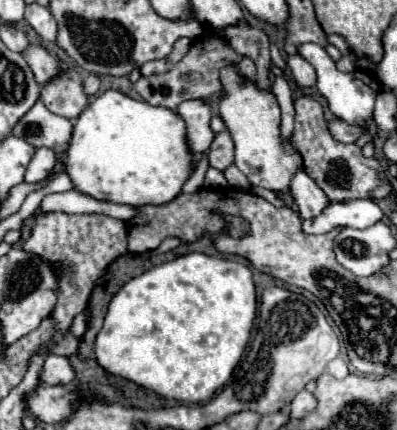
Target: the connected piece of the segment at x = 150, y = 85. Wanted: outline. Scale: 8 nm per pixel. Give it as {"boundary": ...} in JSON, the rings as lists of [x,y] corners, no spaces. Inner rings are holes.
{"boundary":[[[200,36],[192,44],[190,52],[168,72],[164,74],[154,74],[154,76],[140,76],[140,80],[134,84],[136,92],[148,102],[148,104],[162,104],[170,110],[174,110],[182,100],[192,100],[192,98],[210,98],[220,92],[220,80],[218,80],[218,70],[222,66],[238,64],[242,58],[230,48],[228,42],[224,42],[218,36]]]}

